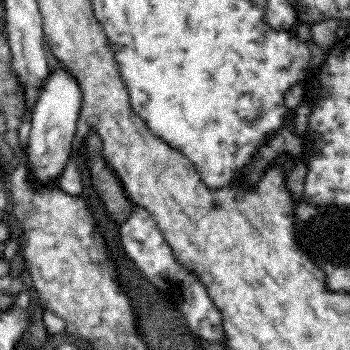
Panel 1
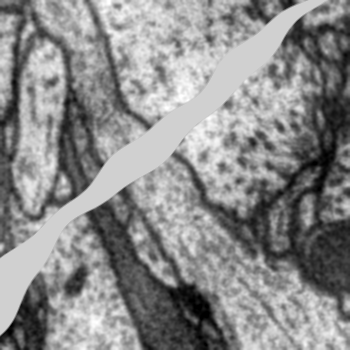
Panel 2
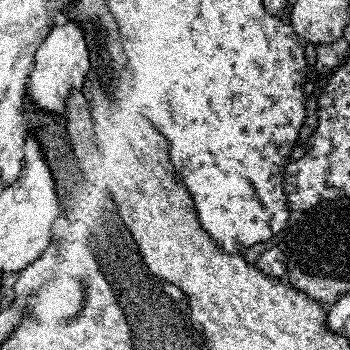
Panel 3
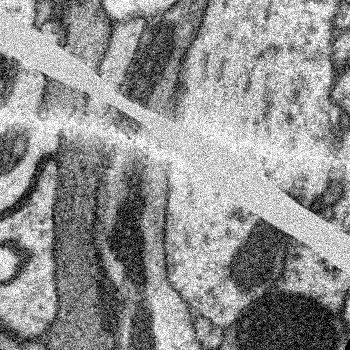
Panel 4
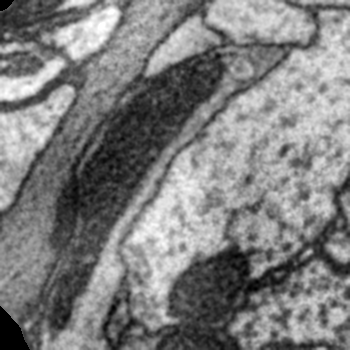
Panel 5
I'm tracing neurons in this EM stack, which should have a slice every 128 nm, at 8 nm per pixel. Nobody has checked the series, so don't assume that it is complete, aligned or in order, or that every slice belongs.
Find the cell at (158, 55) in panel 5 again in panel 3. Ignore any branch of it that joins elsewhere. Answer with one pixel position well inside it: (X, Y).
(79, 117)

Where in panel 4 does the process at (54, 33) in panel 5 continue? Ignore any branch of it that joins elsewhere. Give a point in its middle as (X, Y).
(30, 84)

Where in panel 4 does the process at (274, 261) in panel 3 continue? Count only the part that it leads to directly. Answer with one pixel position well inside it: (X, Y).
(210, 336)

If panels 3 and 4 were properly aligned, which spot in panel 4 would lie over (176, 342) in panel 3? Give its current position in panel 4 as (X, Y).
(97, 342)

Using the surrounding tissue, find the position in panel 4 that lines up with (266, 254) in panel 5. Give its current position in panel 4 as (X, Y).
(309, 186)

